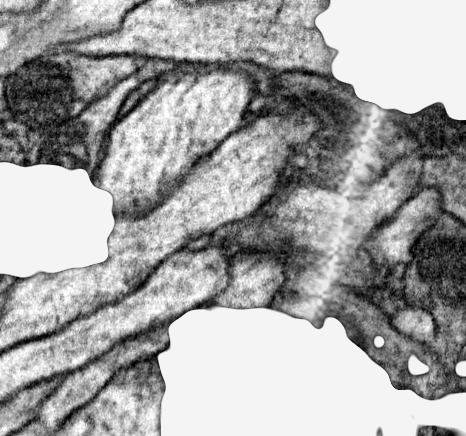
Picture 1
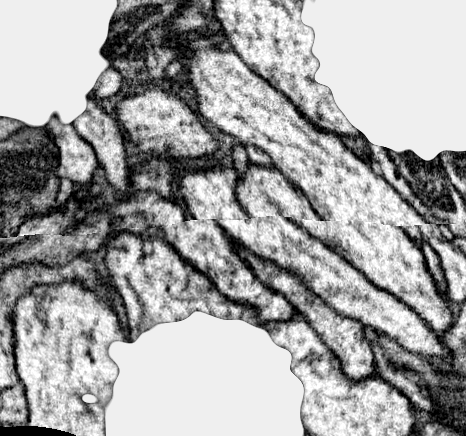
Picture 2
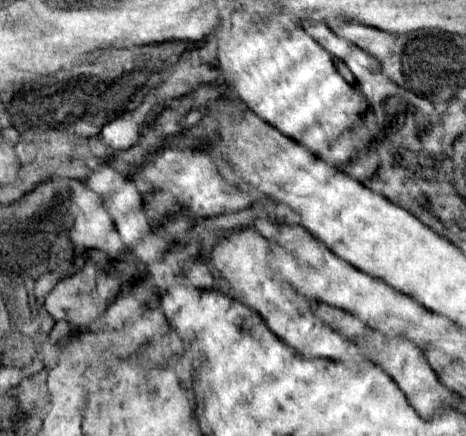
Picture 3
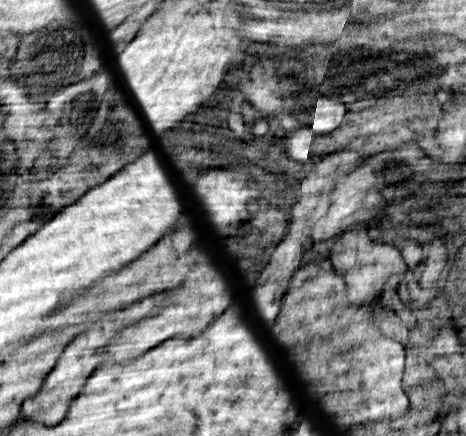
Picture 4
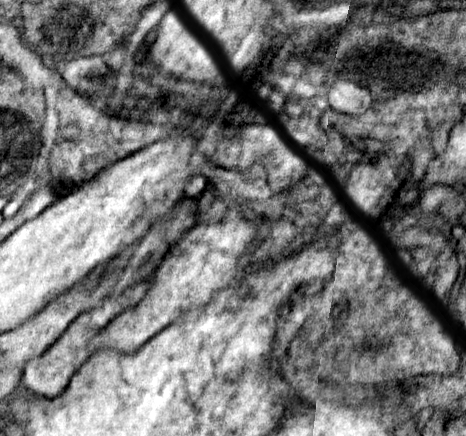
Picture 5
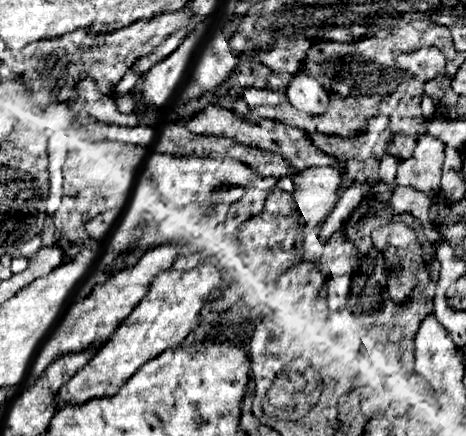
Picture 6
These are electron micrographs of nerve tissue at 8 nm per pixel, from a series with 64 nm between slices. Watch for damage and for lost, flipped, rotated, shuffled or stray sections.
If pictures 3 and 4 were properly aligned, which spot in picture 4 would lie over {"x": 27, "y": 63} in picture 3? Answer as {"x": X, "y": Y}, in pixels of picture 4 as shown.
{"x": 417, "y": 26}

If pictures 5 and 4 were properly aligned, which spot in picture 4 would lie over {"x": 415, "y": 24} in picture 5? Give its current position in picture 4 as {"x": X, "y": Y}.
{"x": 383, "y": 28}

